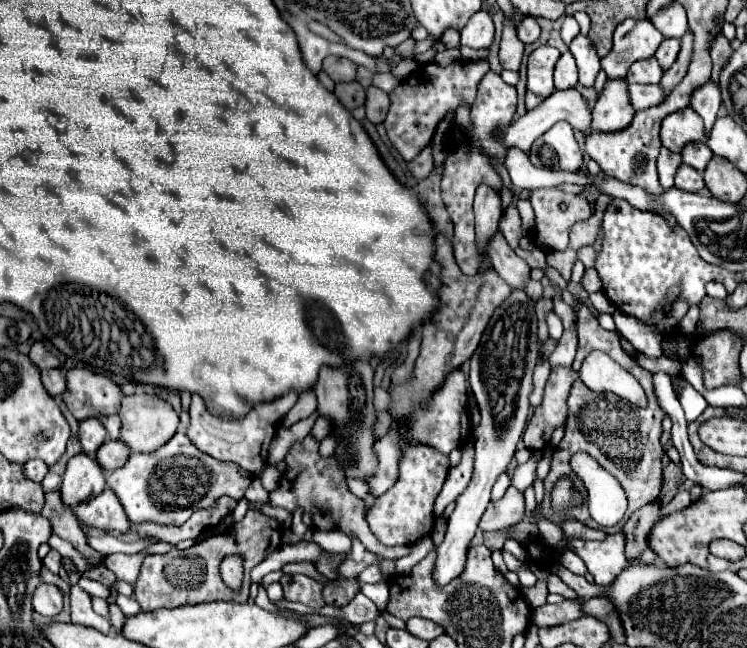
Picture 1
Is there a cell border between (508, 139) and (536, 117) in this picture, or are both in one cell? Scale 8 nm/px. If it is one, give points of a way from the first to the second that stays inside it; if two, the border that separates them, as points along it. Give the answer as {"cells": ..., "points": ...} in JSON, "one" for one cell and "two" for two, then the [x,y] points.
{"cells":"one","points":[[521,125]]}

